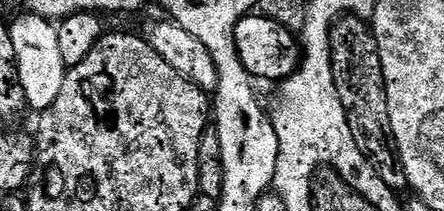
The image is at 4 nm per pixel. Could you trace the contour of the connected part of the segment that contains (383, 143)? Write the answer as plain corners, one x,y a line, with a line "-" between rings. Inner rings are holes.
342,16
335,24
332,25
332,33
330,34
330,50
332,51
332,73
334,74
334,82
336,83
336,89
338,90
338,98
342,102
342,106
346,110
348,115
348,121
352,127
352,133
354,134
354,142
358,146
358,150
362,150
364,155
368,157
372,162
373,168
376,173
382,178
382,182
386,182
387,188
391,188
396,194
402,193
408,188
408,175
404,173
404,168
400,165
400,151
396,149
396,139
392,133
392,127
390,126
390,106
386,102
386,82
384,81
384,75
382,74
382,58
380,57
380,51
378,50
378,42
376,41
376,35
372,32
372,25
367,19
359,16

